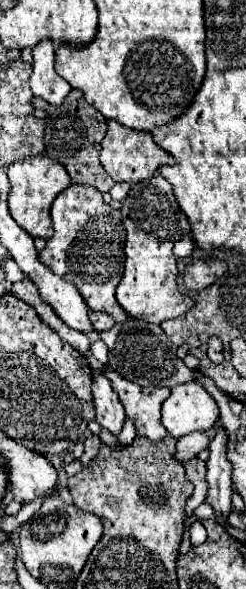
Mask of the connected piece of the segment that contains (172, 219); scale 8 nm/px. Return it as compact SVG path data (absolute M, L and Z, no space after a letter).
M154 174L148 180L132 184L128 196L122 202L122 220L128 232L126 238L126 264L124 274L116 290L120 306L132 316L144 322L160 324L164 320L186 314L194 300L180 294L176 286L176 256L172 252L174 242L190 234L190 222L180 210L172 184L162 176Z

